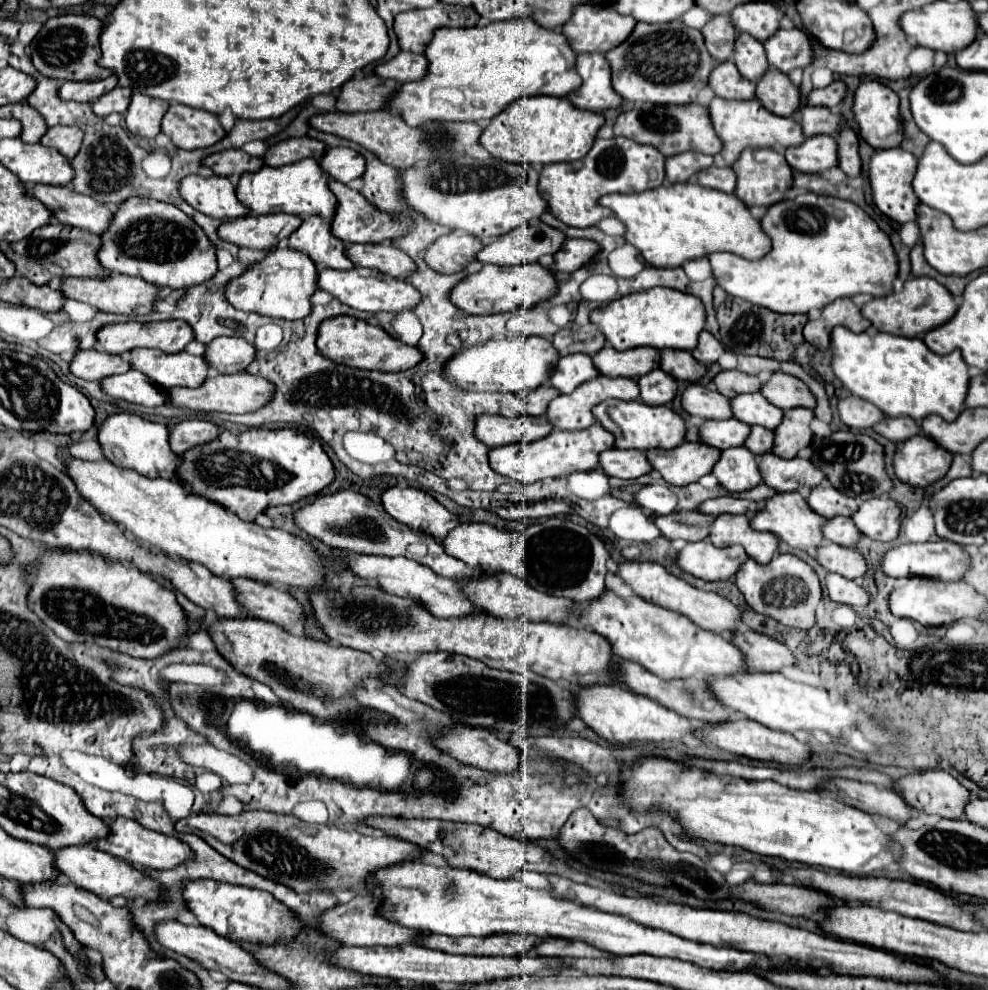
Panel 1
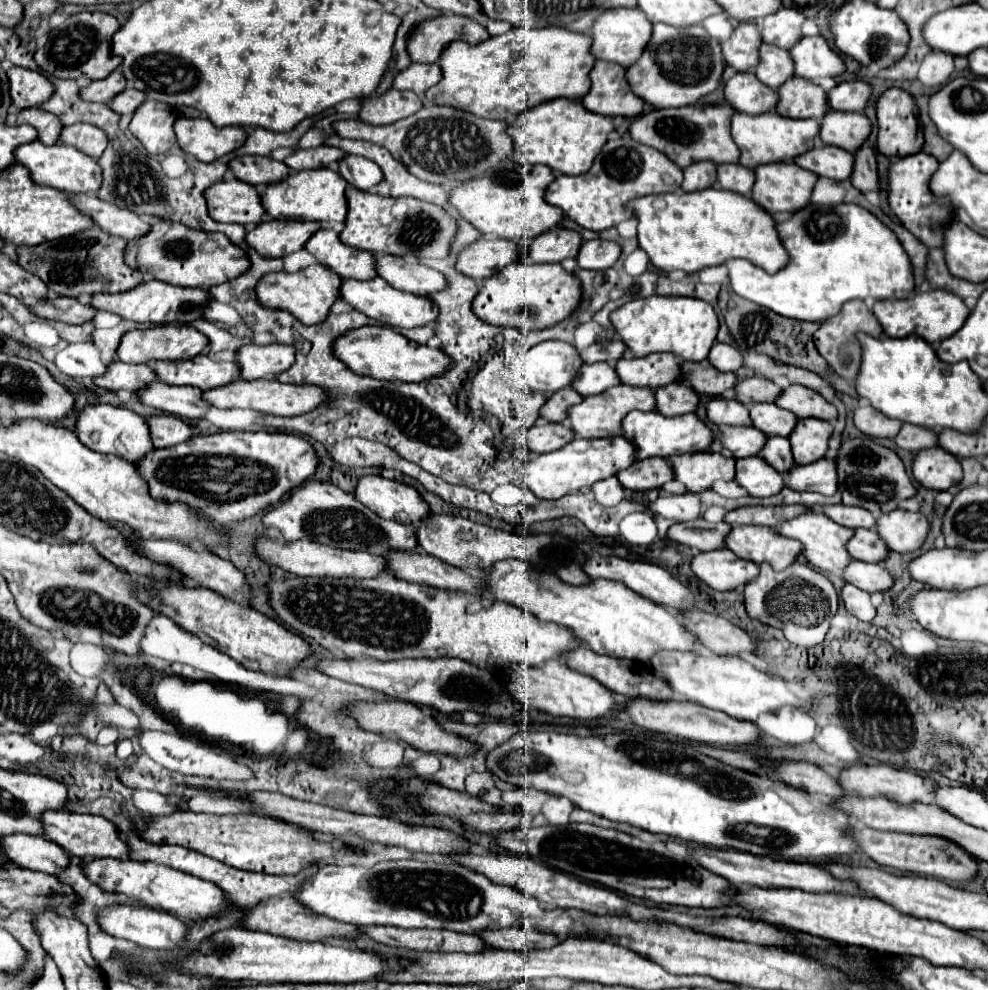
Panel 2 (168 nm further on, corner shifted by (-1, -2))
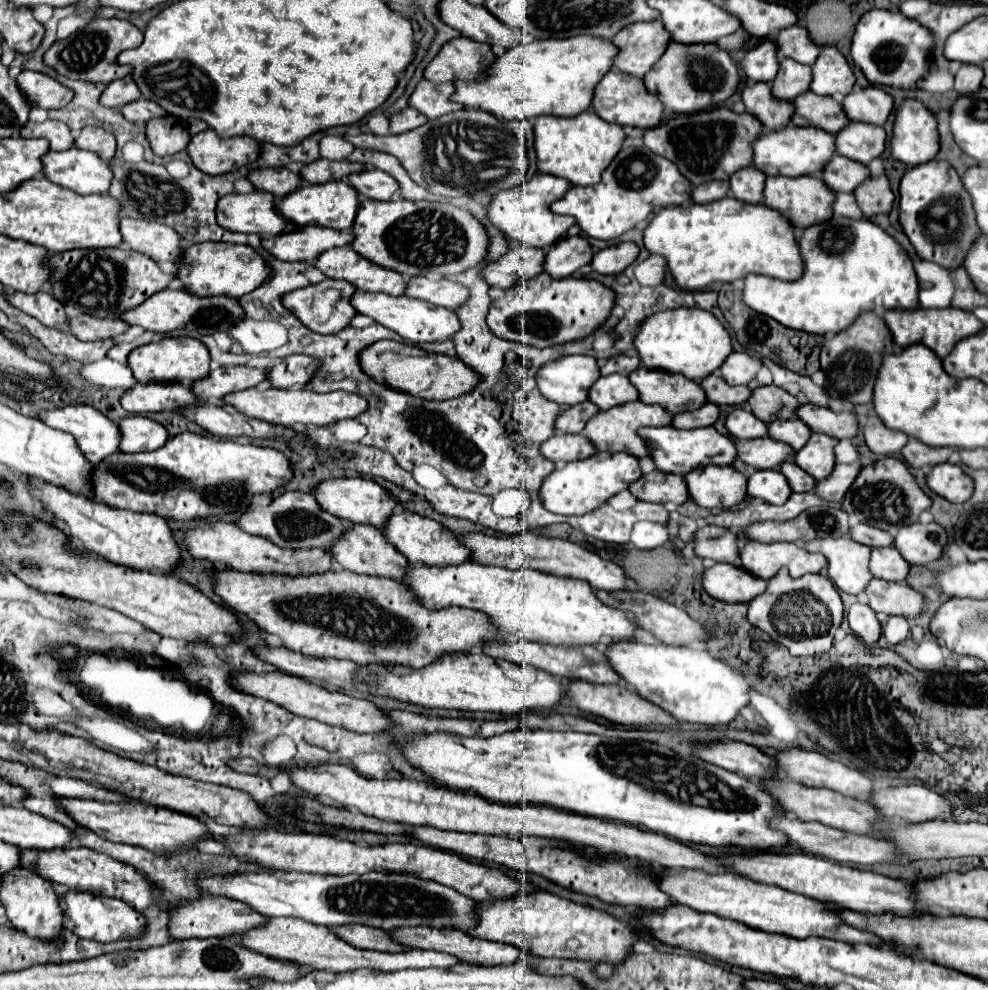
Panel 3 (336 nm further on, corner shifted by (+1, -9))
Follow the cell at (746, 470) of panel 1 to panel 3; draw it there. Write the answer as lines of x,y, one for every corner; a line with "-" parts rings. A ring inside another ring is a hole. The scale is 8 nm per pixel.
756,470
748,478
748,496
766,500
768,504
784,504
792,490
778,470

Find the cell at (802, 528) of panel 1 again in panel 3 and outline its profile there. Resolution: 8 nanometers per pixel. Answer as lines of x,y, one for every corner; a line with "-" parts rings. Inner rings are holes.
826,536
806,540
804,548
808,552
820,552
826,556
826,576
842,592
860,594
872,578
868,570
870,548
854,542
848,536

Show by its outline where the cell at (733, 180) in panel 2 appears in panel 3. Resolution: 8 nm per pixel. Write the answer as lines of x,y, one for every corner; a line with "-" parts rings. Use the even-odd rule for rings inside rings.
754,166
742,168
730,176
730,194
742,202
760,204
764,180
766,180
766,174
758,172

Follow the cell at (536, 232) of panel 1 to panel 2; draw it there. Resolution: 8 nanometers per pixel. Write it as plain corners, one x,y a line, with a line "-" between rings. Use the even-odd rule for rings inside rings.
556,227
534,239
528,251
528,261
532,263
560,263
568,257
576,257
582,245
578,231

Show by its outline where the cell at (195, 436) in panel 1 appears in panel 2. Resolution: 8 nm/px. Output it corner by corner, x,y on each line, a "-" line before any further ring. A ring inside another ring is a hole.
154,415
154,417
148,417
146,423
150,429
152,445
156,449
178,445
178,443
188,441
192,437
190,425
174,415

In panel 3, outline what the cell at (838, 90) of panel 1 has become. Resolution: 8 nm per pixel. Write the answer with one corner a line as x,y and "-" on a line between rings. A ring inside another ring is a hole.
878,86
854,88
842,102
842,108
850,120
882,126
892,110
892,96

